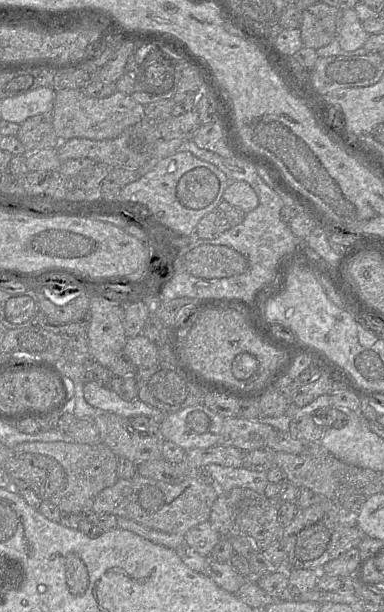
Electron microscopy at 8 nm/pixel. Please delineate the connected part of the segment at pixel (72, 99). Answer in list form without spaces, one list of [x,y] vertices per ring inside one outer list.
[[[63,89],[55,92],[52,123],[60,141],[71,138],[114,139],[126,128],[143,119],[145,119],[144,106],[136,102],[130,95],[119,91],[105,98],[88,96],[82,89]]]

